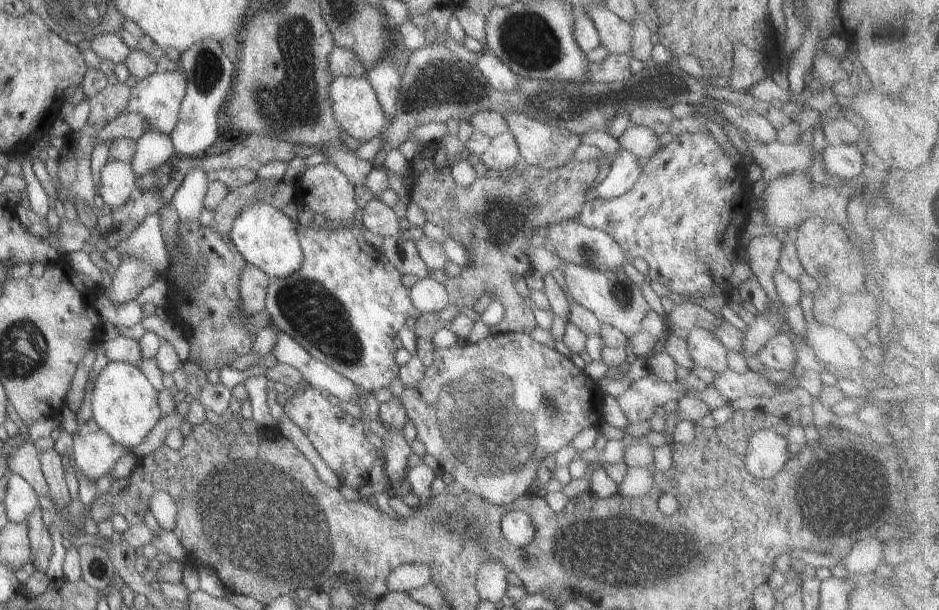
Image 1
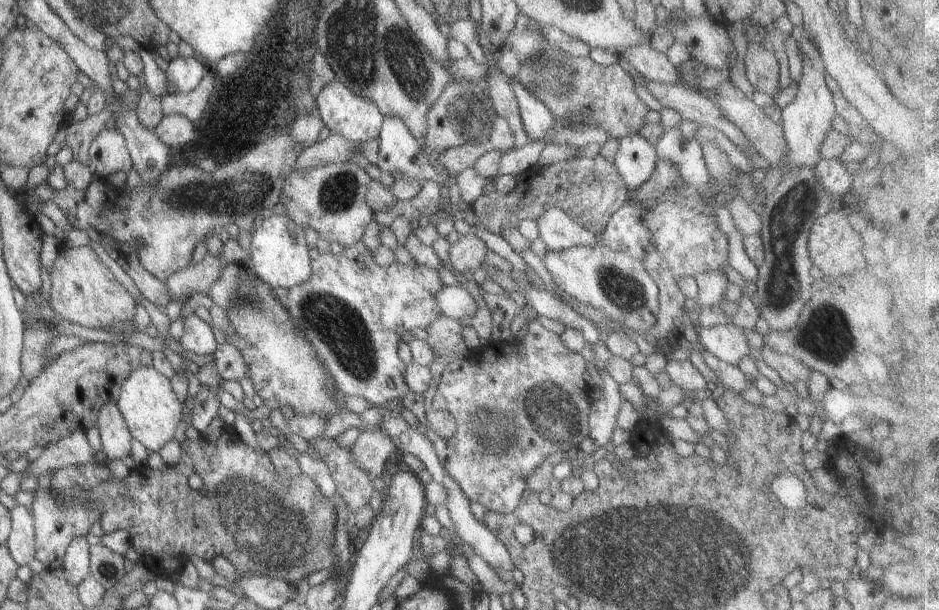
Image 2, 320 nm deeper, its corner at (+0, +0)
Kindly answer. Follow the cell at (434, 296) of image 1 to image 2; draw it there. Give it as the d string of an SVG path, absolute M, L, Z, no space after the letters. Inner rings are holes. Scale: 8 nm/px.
M443 286L433 294L433 302L439 308L439 314L461 320L464 316L473 317L477 310L476 303L467 292L466 288L461 286Z

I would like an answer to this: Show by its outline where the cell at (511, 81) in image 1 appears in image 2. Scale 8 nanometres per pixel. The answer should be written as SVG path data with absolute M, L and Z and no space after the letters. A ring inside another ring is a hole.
M510 76L509 84L511 84L511 92L515 96L523 130L527 132L531 141L546 141L545 133L552 127L556 127L549 110L529 90L524 88L516 77Z

